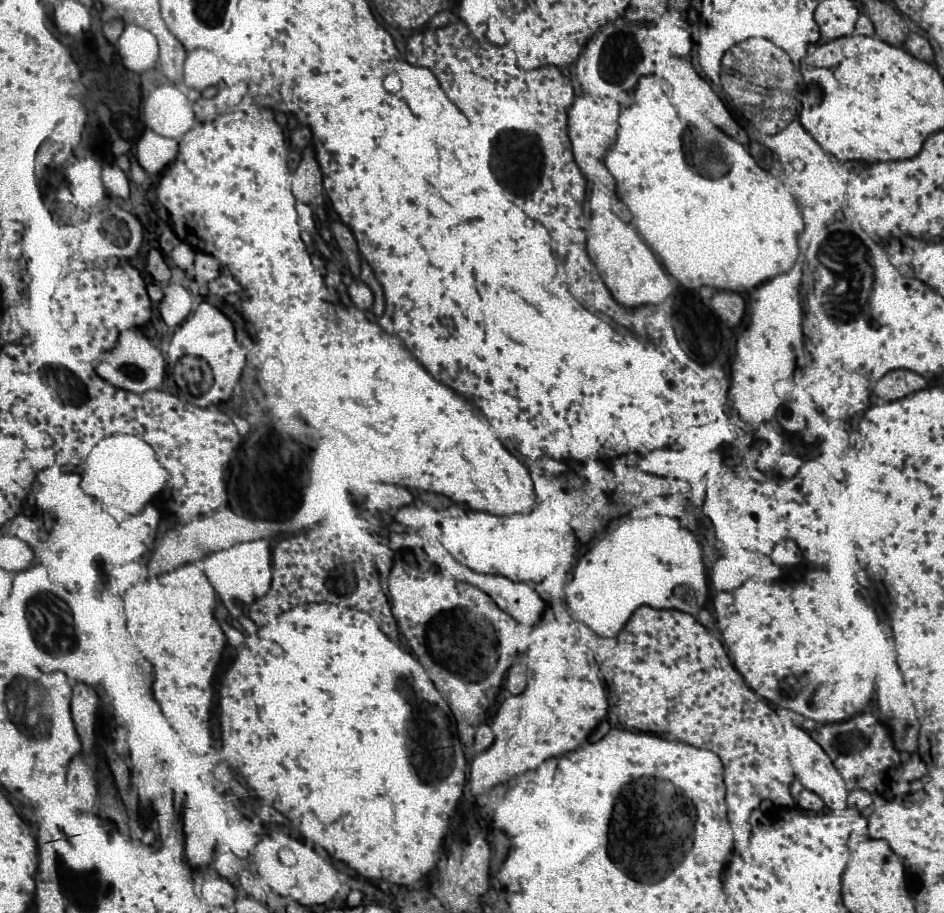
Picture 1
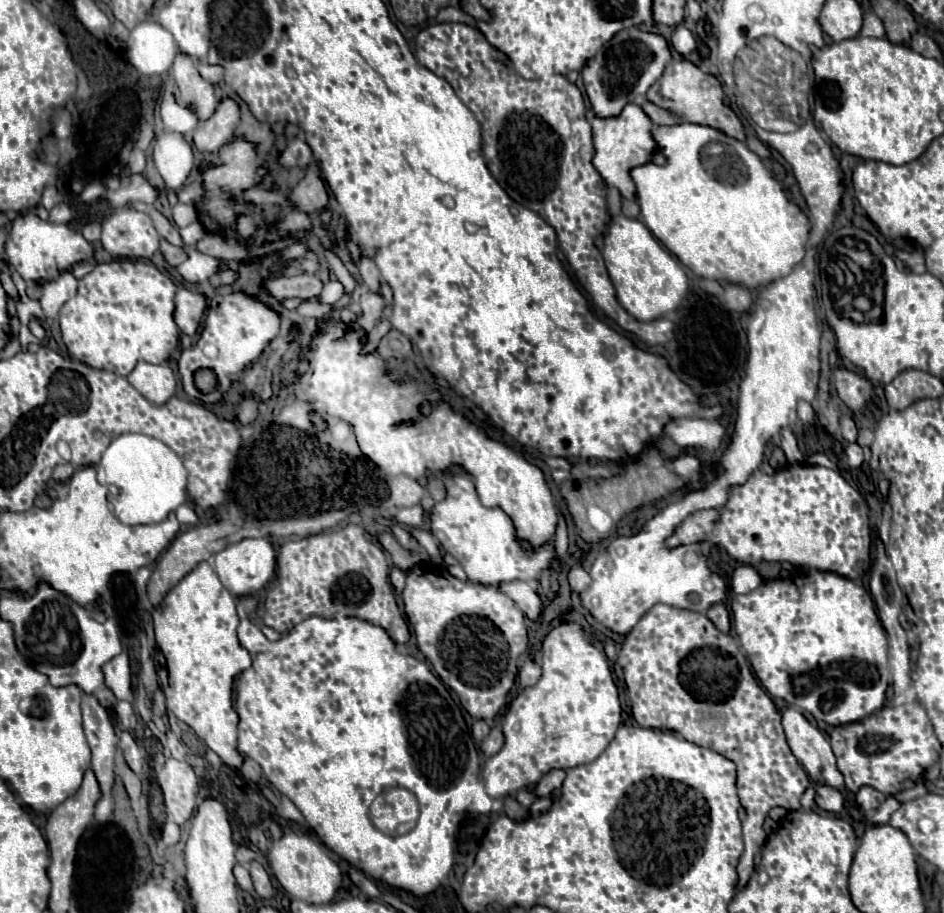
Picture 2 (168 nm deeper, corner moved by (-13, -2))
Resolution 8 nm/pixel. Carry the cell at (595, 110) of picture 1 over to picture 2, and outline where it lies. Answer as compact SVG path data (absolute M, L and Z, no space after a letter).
M631 103L623 109L623 113L619 117L611 117L611 119L599 119L599 117L591 117L593 111L587 113L591 125L593 125L593 141L595 141L595 157L593 157L593 165L597 167L597 171L601 173L601 177L605 179L607 185L617 187L621 191L621 195L629 201L635 199L635 183L629 175L629 171L633 167L645 165L645 163L665 163L665 157L661 155L661 151L657 151L657 143L651 135L653 131L653 121L645 115L645 111Z

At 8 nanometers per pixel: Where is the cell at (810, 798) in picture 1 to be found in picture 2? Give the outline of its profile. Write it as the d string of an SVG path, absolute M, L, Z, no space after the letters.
M817 785L815 787L815 803L831 813L839 813L845 803L845 795L839 789L833 789L829 785Z

